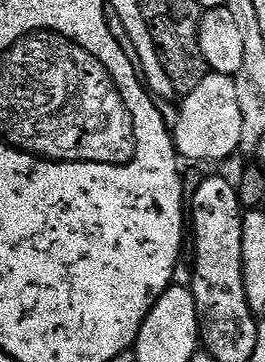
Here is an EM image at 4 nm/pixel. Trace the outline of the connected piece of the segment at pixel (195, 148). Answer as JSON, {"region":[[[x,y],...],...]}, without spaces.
{"region":[[[209,73],[197,89],[182,96],[179,116],[173,119],[175,150],[184,160],[200,159],[203,163],[215,163],[227,159],[239,151],[241,141],[241,113],[237,103],[237,89],[230,75]]]}

